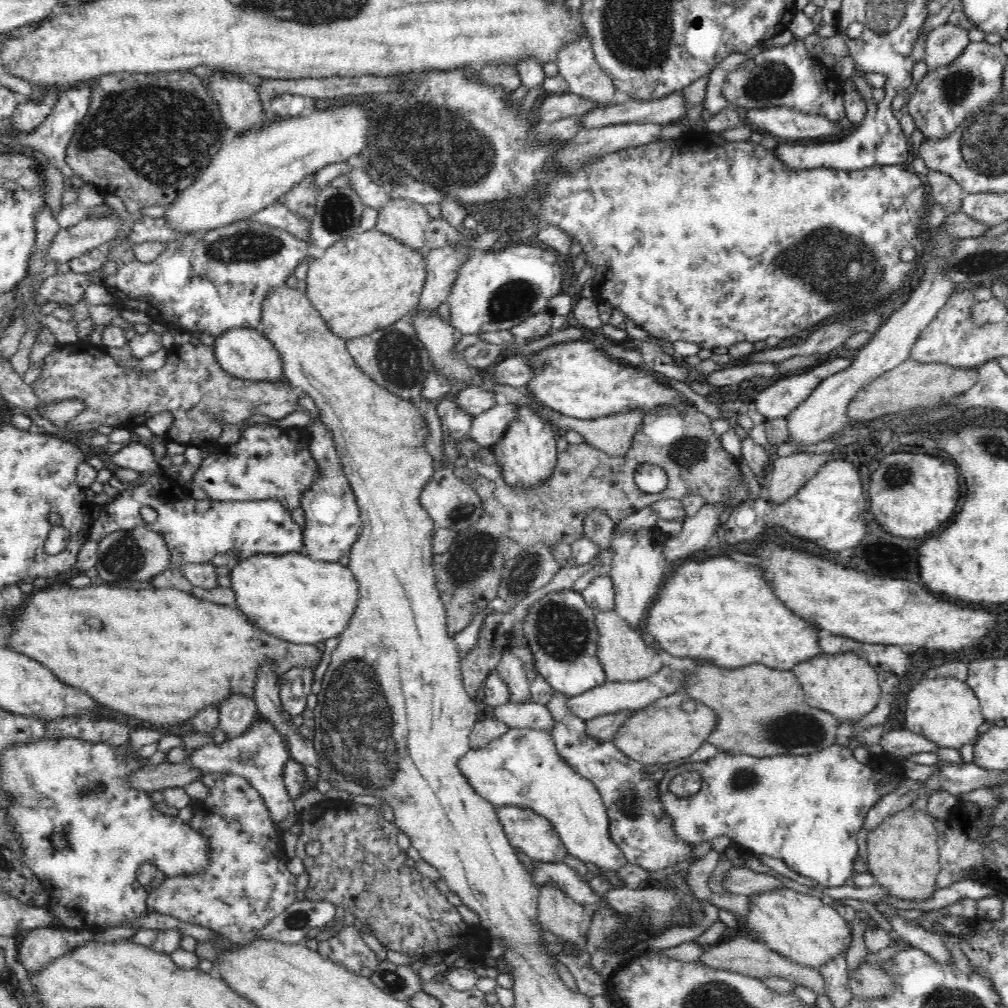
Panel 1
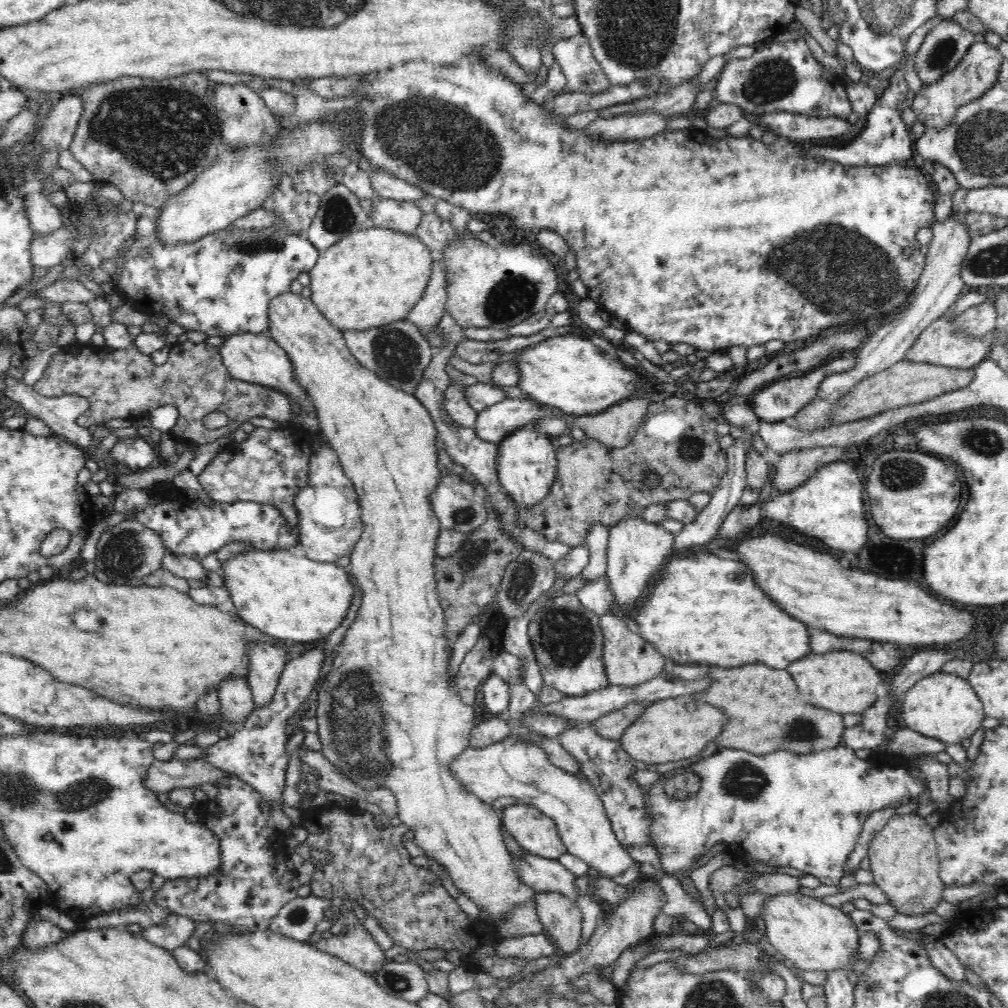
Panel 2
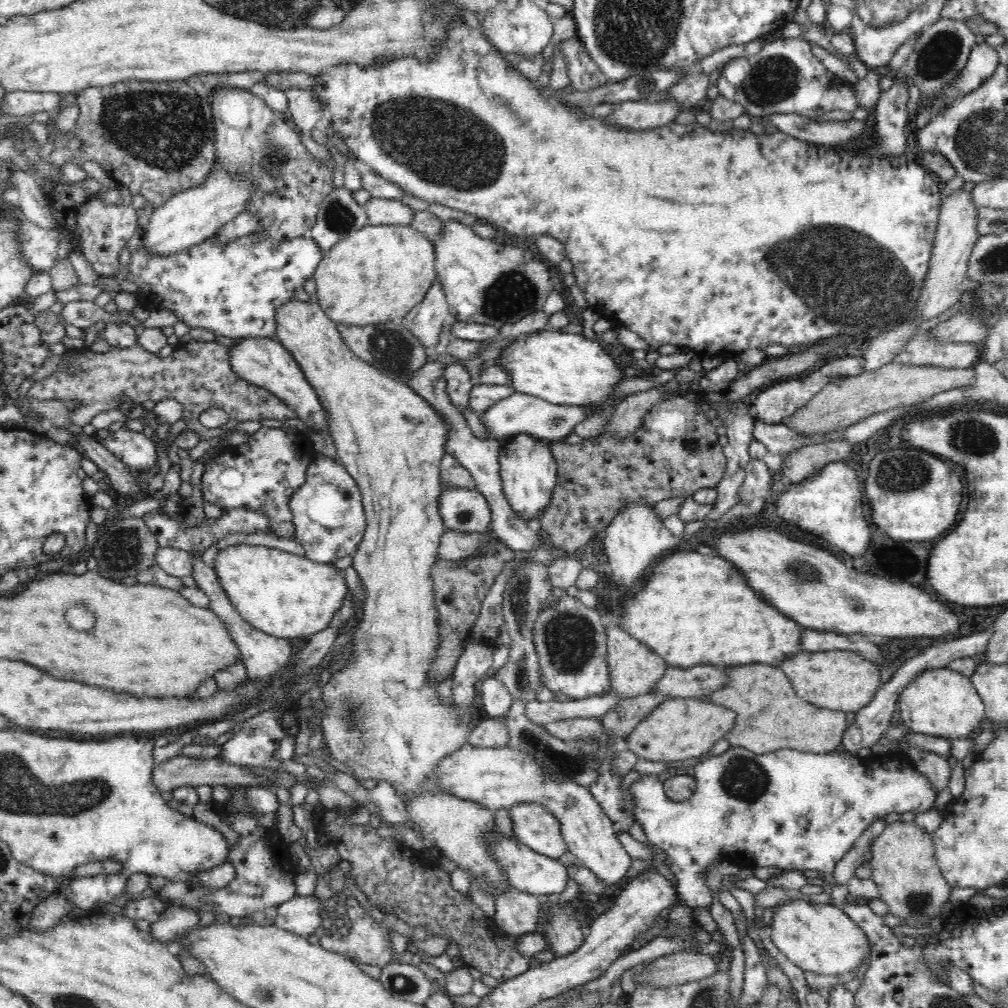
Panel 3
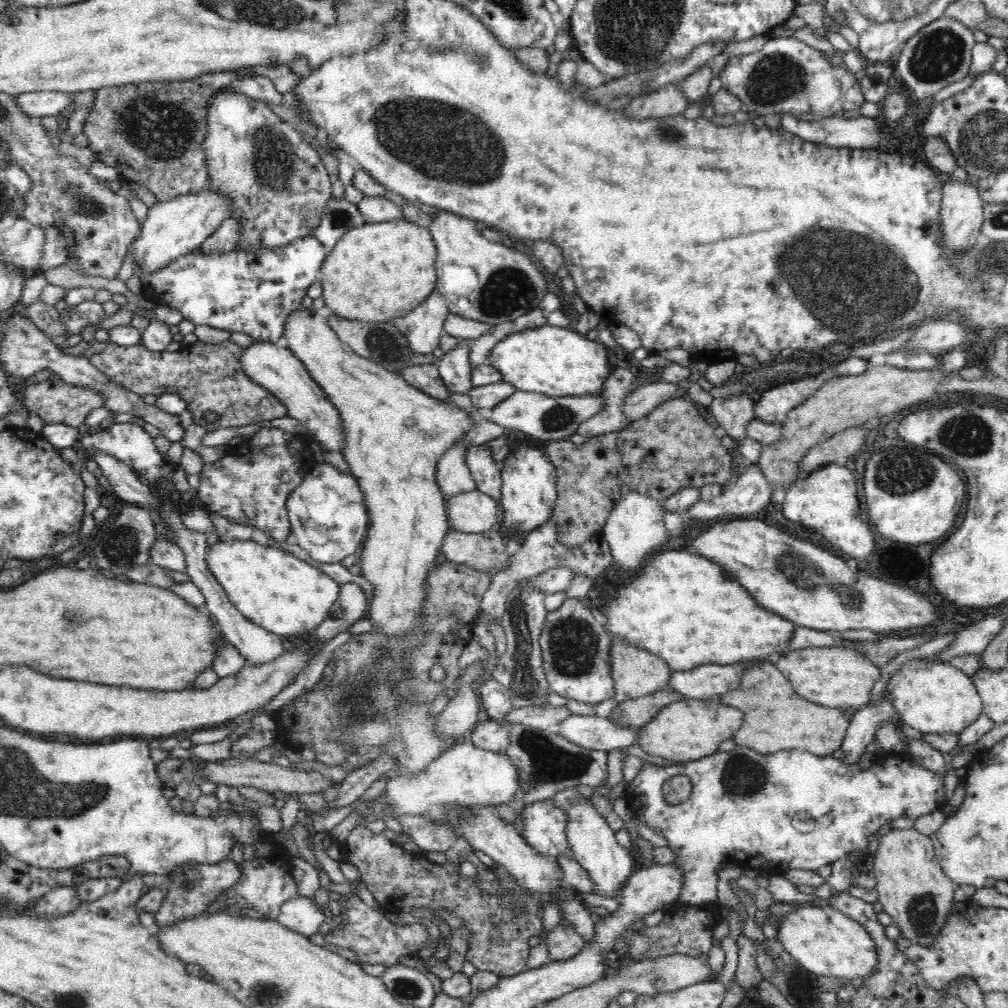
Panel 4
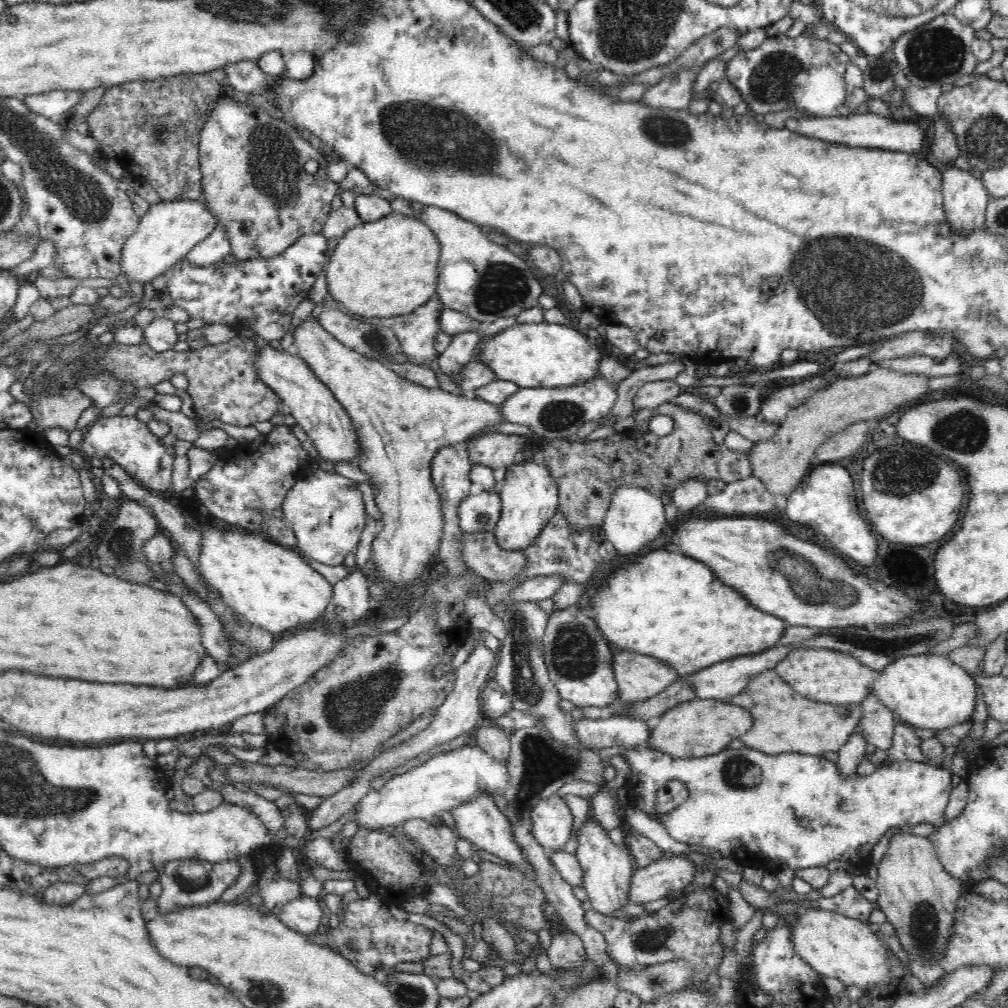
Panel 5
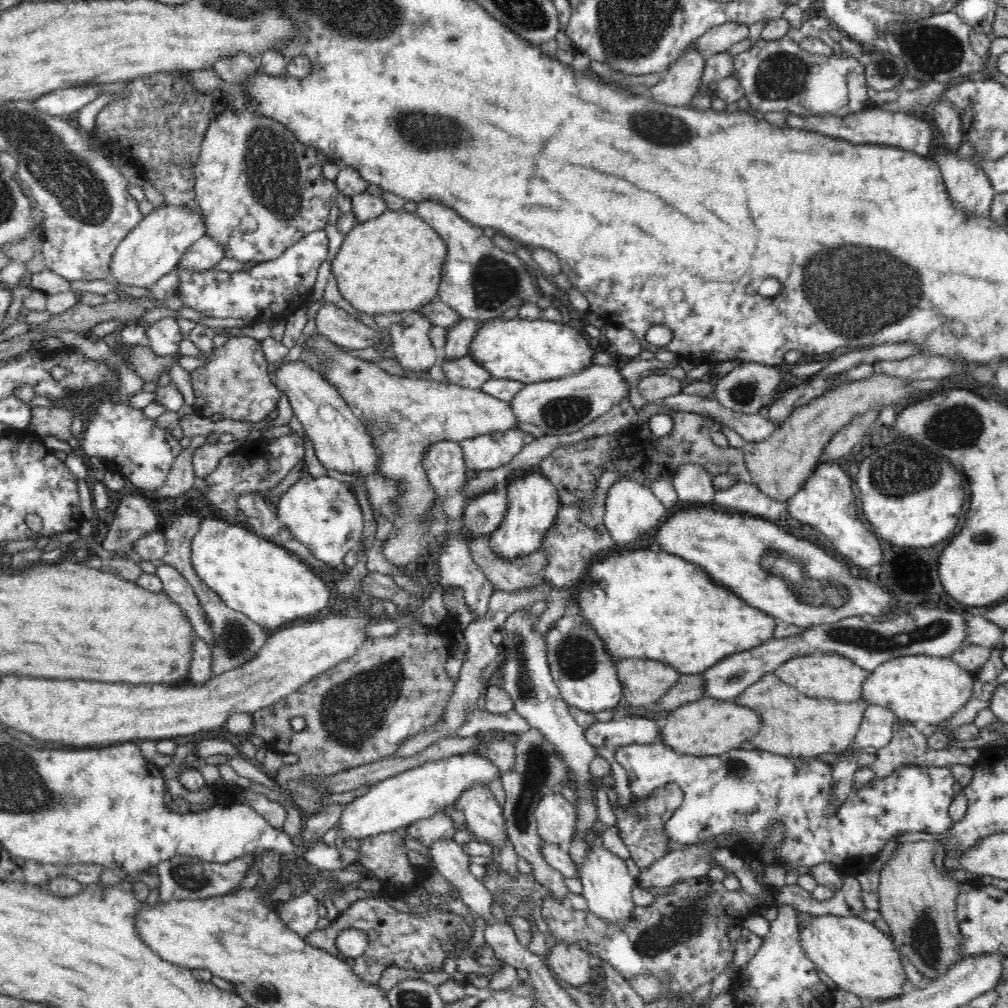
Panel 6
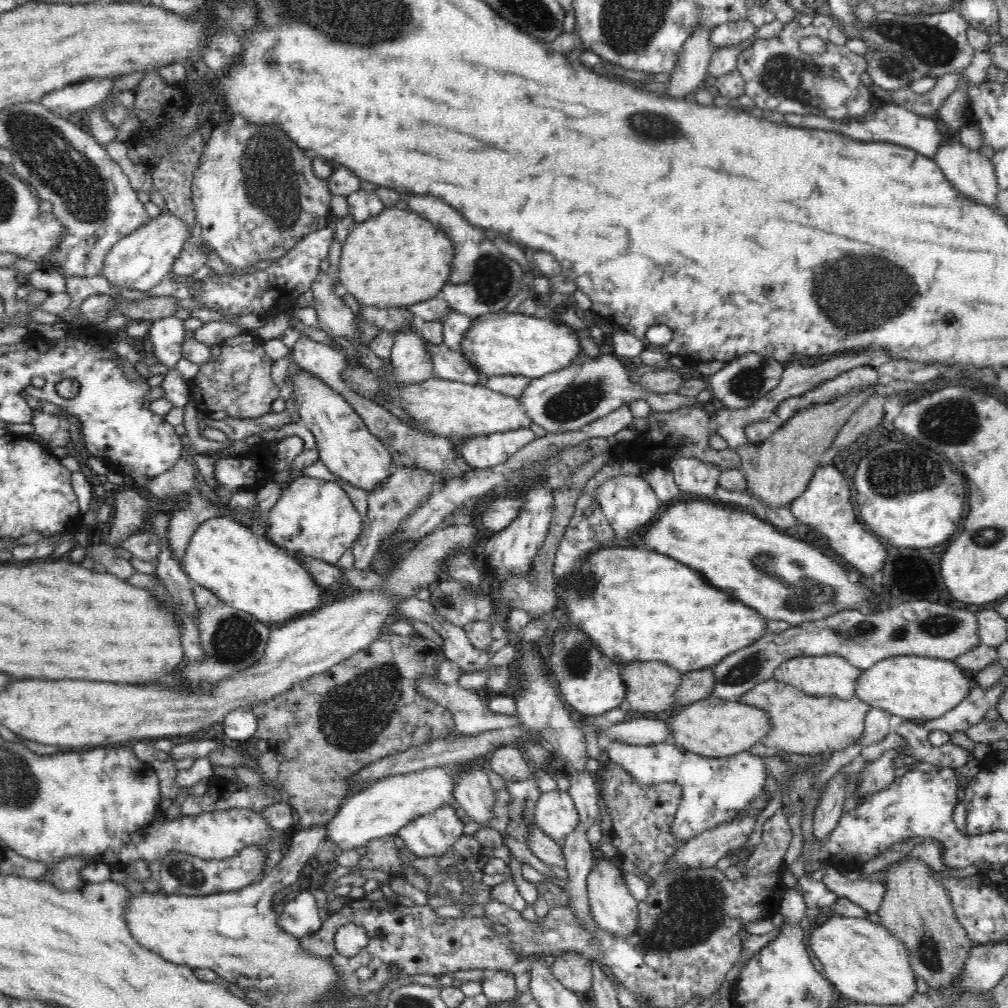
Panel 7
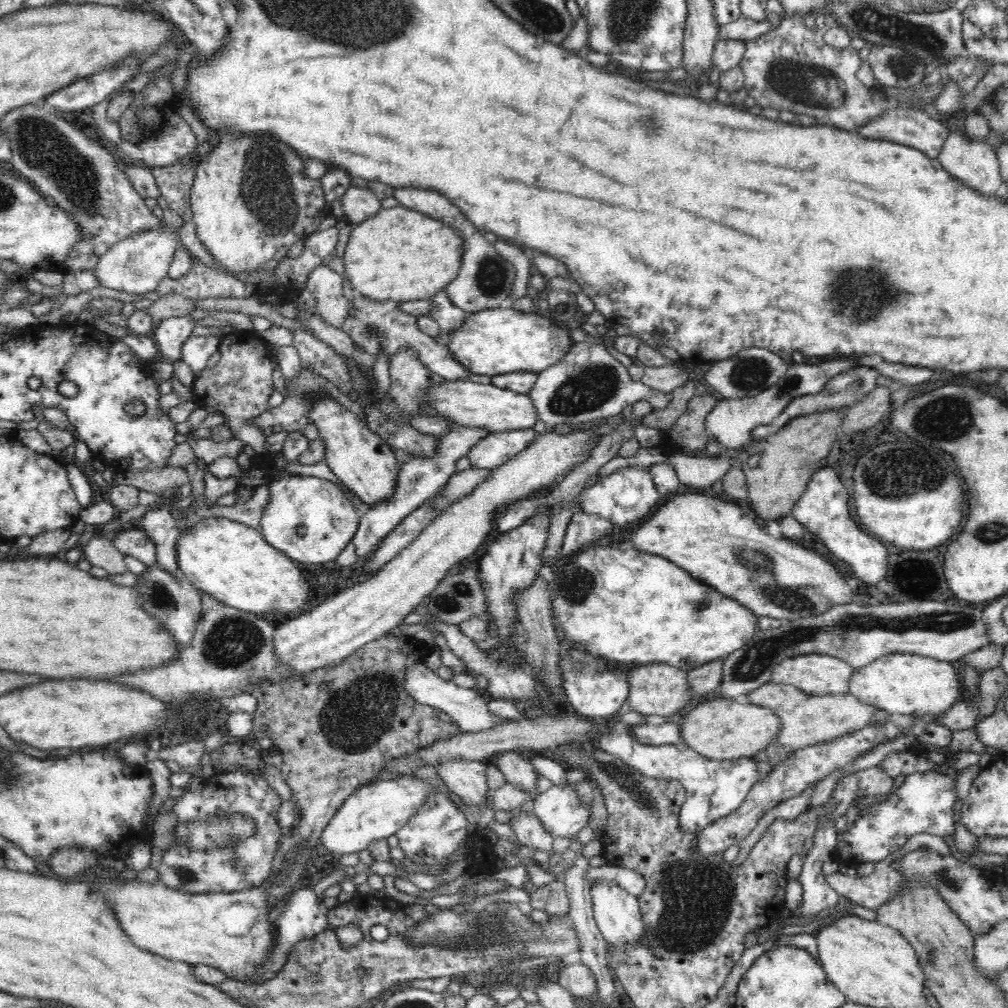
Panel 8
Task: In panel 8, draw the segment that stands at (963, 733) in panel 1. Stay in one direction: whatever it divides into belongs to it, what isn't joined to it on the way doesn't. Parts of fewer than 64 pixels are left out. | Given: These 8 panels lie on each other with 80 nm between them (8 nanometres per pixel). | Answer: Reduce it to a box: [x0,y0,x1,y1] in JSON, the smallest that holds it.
[849,654,963,716]

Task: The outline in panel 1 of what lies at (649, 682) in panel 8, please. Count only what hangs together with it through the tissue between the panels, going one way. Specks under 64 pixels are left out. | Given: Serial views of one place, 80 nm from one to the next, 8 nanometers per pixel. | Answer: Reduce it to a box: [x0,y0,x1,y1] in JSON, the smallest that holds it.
[595,611,663,682]

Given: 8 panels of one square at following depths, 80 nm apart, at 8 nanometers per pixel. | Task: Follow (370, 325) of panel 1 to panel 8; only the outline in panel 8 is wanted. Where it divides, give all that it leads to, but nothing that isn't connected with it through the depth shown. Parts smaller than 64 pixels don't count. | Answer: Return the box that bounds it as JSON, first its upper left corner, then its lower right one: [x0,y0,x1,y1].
[343,205,463,303]

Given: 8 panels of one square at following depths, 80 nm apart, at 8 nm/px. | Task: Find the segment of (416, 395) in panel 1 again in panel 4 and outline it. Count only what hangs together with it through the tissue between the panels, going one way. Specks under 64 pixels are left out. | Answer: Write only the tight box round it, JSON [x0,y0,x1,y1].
[328,313,414,376]

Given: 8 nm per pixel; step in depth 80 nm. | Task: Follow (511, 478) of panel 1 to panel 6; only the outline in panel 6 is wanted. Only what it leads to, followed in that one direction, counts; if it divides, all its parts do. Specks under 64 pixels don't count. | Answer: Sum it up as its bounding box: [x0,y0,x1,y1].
[489,467,562,559]

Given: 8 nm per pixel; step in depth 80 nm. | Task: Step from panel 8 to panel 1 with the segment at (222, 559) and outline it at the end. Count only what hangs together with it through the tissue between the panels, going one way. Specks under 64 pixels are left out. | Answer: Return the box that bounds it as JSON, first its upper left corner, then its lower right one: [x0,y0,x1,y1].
[231,552,359,645]

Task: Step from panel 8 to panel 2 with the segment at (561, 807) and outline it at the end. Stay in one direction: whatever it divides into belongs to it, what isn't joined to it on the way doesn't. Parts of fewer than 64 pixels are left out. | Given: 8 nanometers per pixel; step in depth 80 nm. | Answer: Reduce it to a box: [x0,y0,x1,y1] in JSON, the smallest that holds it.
[500,806,567,860]

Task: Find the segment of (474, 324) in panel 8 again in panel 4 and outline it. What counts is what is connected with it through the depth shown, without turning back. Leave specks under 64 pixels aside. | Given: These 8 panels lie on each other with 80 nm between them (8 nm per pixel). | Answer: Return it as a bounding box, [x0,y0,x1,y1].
[487,325,610,398]

